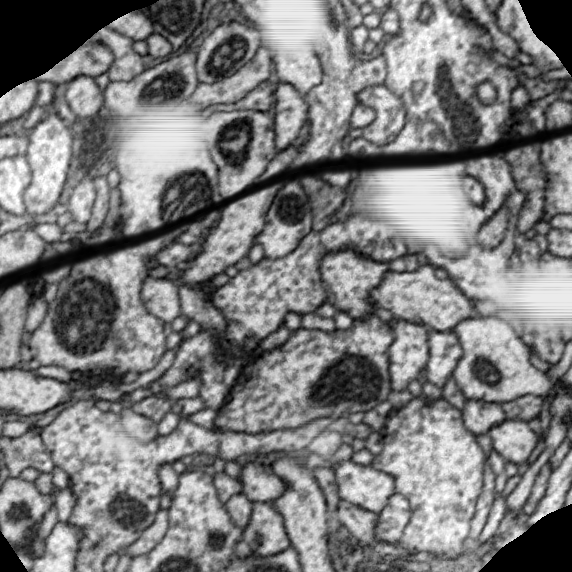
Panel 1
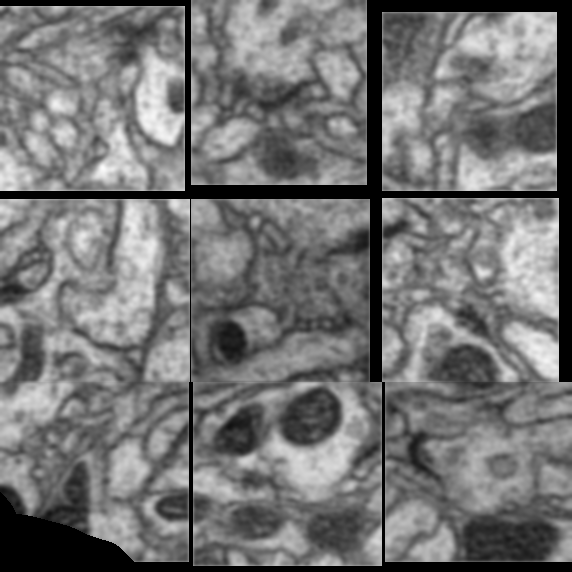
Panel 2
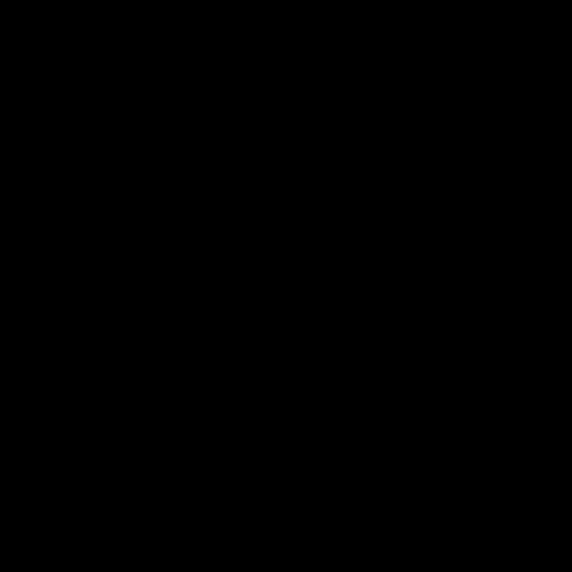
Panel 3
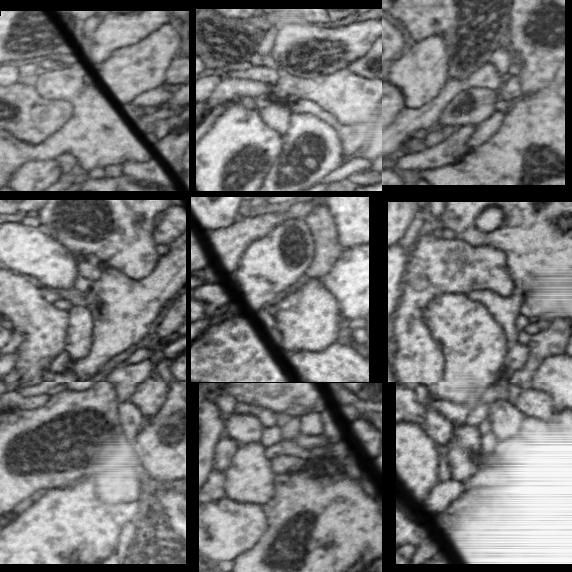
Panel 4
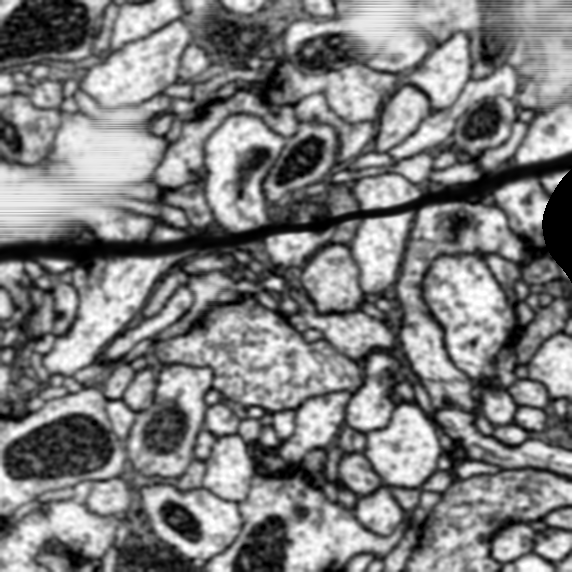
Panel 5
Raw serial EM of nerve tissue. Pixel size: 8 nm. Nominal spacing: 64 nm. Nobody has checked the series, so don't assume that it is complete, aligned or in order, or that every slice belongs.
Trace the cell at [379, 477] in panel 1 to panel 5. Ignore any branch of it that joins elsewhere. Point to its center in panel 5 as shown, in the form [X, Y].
[229, 474]

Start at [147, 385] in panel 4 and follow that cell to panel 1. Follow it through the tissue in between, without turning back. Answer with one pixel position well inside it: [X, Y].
[261, 483]

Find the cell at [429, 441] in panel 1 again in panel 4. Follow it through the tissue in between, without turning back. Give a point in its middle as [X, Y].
[322, 529]

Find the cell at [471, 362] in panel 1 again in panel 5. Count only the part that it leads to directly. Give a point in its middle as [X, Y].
[406, 454]

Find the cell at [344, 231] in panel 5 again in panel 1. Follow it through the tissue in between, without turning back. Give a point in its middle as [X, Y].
[326, 200]

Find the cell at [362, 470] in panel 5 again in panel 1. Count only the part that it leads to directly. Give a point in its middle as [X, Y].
[481, 416]

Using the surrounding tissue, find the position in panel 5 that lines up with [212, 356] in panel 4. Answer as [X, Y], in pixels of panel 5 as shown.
[207, 344]

